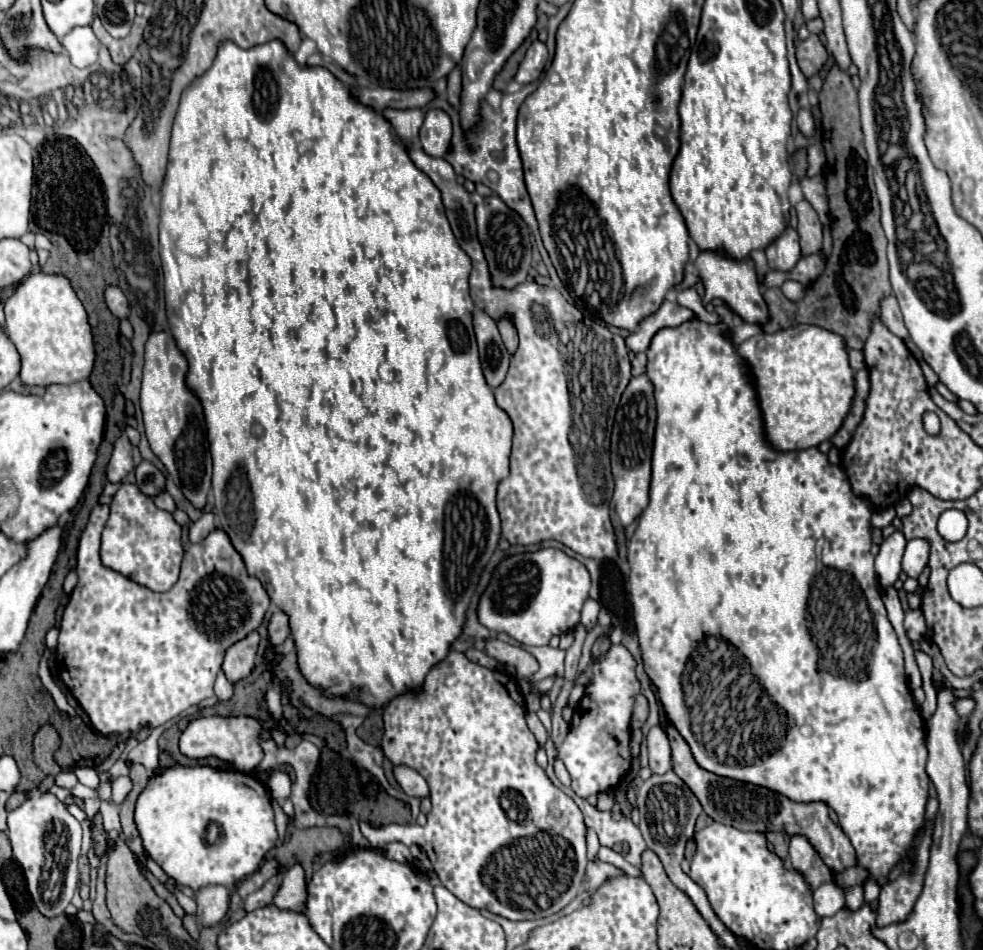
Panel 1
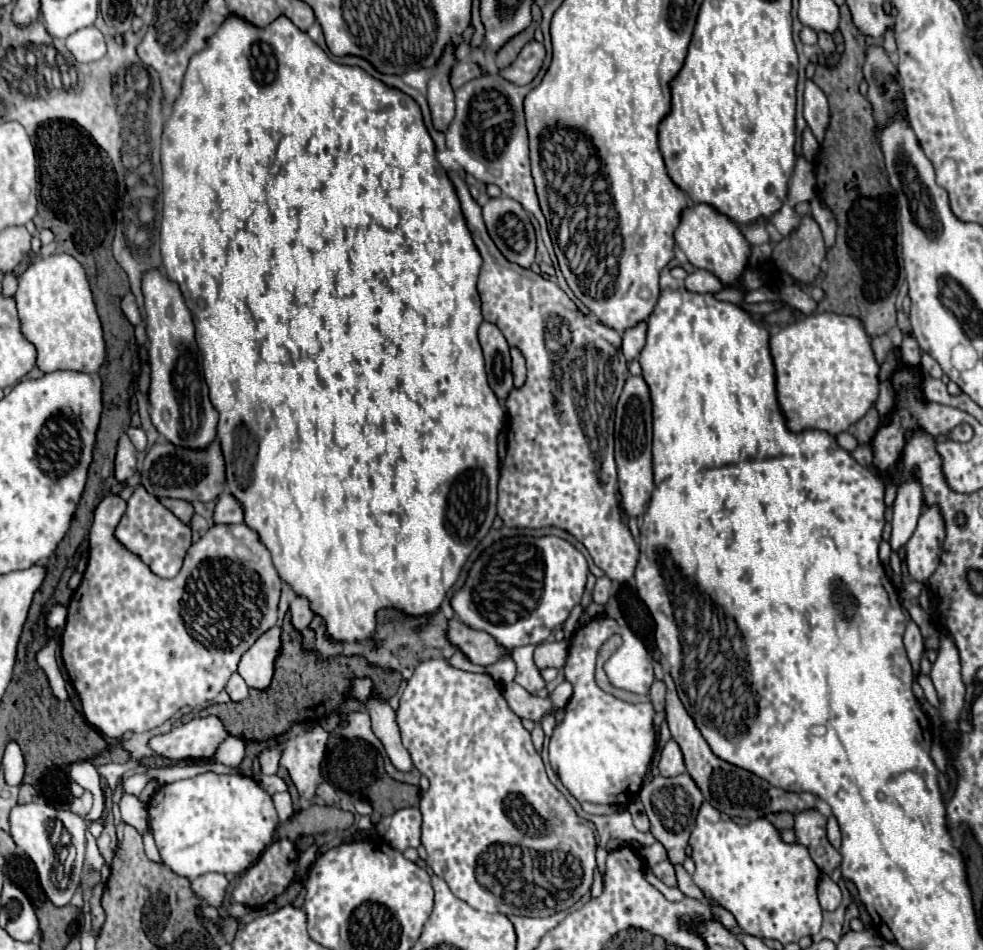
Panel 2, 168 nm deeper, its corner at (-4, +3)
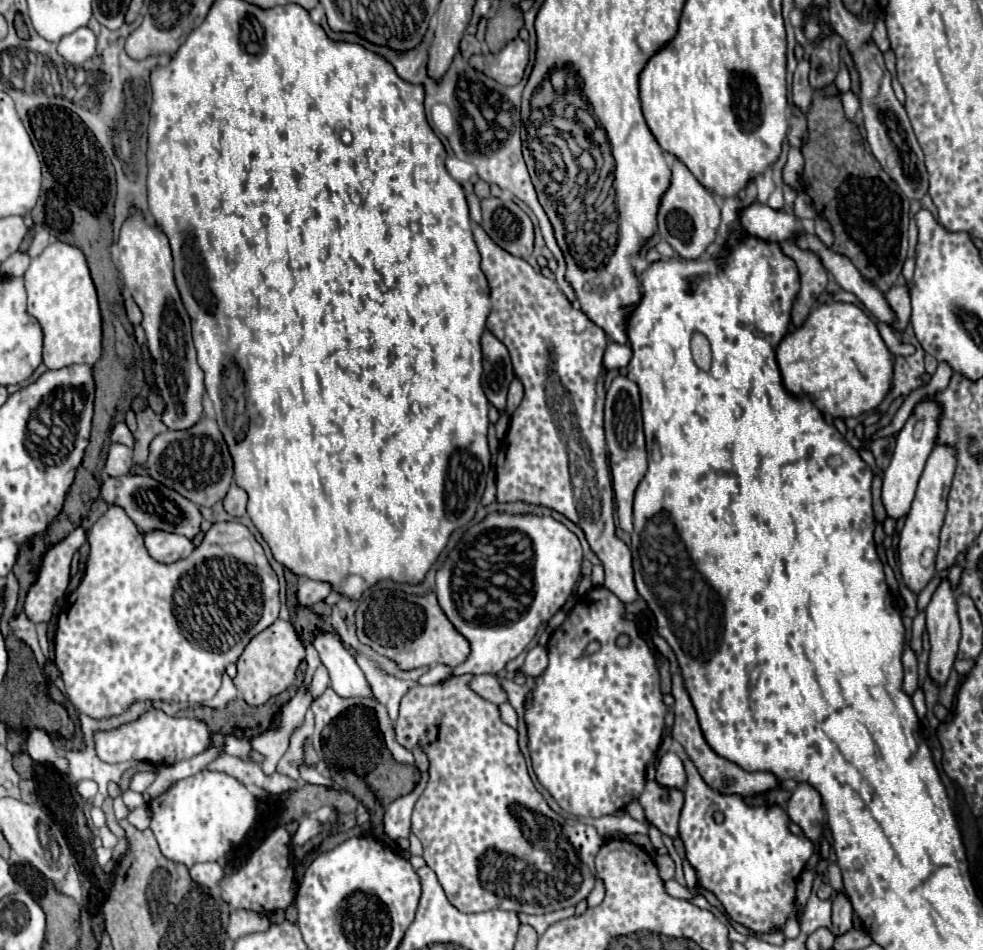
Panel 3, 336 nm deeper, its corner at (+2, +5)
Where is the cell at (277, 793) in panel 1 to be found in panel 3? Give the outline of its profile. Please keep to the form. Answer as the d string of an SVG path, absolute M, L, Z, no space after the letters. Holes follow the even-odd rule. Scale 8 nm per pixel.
M226 736L224 740L224 752L230 756L238 756L242 760L250 760L250 742L248 740L240 740L236 736Z

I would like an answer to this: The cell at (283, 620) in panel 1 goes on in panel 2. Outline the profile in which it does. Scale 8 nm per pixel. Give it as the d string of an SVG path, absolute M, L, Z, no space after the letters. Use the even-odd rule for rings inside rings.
M294 598L294 600L290 602L290 614L292 614L292 626L294 626L298 632L302 632L304 628L308 628L310 620L314 618L314 614L310 612L310 606L308 606L306 600L302 600L302 598Z

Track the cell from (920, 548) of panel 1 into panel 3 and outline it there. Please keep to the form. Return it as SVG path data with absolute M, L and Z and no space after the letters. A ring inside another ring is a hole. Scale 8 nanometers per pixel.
M936 444L926 460L926 468L920 476L912 508L910 508L910 512L906 516L906 524L900 532L900 544L898 544L900 572L904 578L904 584L914 594L920 594L924 590L924 586L936 576L936 566L934 566L936 558L934 556L938 552L938 534L944 524L946 498L948 498L954 470L956 470L956 450L948 444Z

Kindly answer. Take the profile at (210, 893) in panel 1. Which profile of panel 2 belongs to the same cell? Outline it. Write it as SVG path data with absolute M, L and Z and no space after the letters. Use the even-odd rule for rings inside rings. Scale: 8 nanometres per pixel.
M204 874L204 876L198 876L196 880L192 880L192 892L202 902L206 902L208 906L214 906L214 908L222 906L226 886L228 886L228 880L224 874Z

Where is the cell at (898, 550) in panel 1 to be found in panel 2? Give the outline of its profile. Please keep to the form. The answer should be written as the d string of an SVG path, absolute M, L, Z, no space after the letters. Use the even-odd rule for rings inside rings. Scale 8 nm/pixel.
M916 480L898 486L898 496L892 510L894 518L892 518L890 546L894 552L898 552L912 538L918 518L922 514L922 490Z

